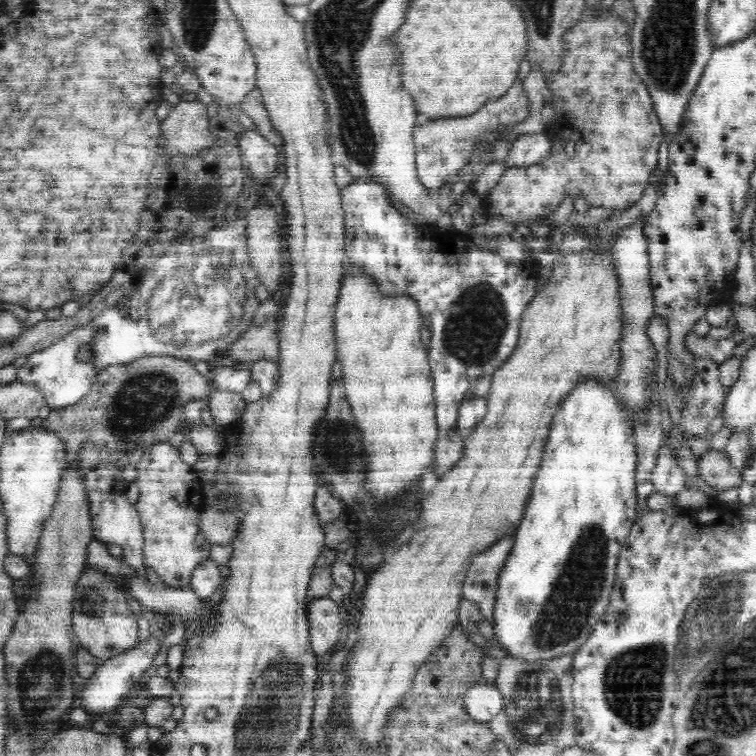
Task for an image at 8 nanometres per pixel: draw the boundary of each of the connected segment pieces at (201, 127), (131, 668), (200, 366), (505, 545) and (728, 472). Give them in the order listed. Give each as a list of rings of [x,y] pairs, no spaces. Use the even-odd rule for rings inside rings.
[[[180,101],[176,105],[172,105],[172,110],[169,112],[166,119],[164,119],[161,123],[160,134],[164,135],[162,138],[162,145],[166,147],[166,151],[168,151],[168,155],[170,157],[168,164],[172,162],[178,156],[182,156],[182,154],[194,154],[195,151],[202,151],[210,148],[212,143],[215,142],[215,138],[210,138],[211,132],[209,129],[209,118],[207,115],[207,105],[205,105],[202,101]]]
[[[150,635],[150,638],[138,642],[130,650],[122,651],[120,654],[105,660],[84,685],[82,695],[78,698],[80,708],[84,709],[90,716],[96,716],[115,712],[117,706],[124,706],[124,697],[130,694],[132,687],[137,687],[137,683],[142,681],[142,673],[150,668],[154,656],[158,654],[163,642],[160,637],[160,635],[154,637]]]
[[[206,361],[193,362],[196,365],[196,370],[202,376],[211,380],[213,390],[232,391],[241,393],[248,383],[253,380],[249,365],[240,364],[236,367],[216,367],[211,368],[210,377],[206,372]]]
[[[514,537],[502,538],[497,544],[479,553],[473,560],[462,585],[462,600],[478,603],[485,620],[491,620],[497,594],[499,572],[508,560]]]
[[[710,449],[700,457],[697,468],[699,476],[719,491],[739,487],[743,482],[739,470],[732,466],[725,452]]]

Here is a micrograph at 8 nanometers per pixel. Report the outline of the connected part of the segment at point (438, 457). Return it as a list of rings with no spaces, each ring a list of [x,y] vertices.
[[[456,427],[452,428],[445,435],[439,435],[434,446],[436,468],[433,470],[433,474],[436,478],[446,474],[446,471],[449,471],[455,465],[455,462],[462,458],[464,451],[464,436]]]

